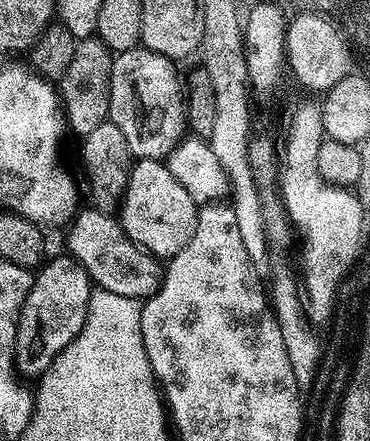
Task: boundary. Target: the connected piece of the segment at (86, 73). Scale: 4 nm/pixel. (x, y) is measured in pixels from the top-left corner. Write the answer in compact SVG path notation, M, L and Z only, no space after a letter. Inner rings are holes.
M96 38L79 40L75 46L75 54L71 58L71 66L67 66L67 74L59 81L59 104L63 109L63 120L77 138L91 134L105 120L109 119L109 95L111 94L111 66L114 53L108 46Z

